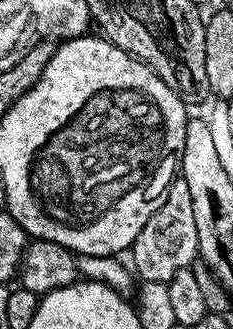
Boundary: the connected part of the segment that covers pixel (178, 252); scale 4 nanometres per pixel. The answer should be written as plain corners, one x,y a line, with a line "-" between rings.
177,179
169,187
165,203
153,211
149,223
141,227
141,235
137,235
132,243
129,250
130,264
140,282
166,283
173,279
173,275
177,275
177,271
188,268
192,264
191,260
196,260
198,252
197,222
193,220
193,199
189,195
189,183

